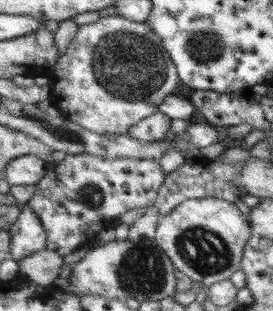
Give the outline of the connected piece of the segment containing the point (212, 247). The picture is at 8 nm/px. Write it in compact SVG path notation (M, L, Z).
M192 198L180 202L158 221L155 243L172 261L175 270L209 287L241 270L244 246L251 234L248 217L233 203L218 198Z

